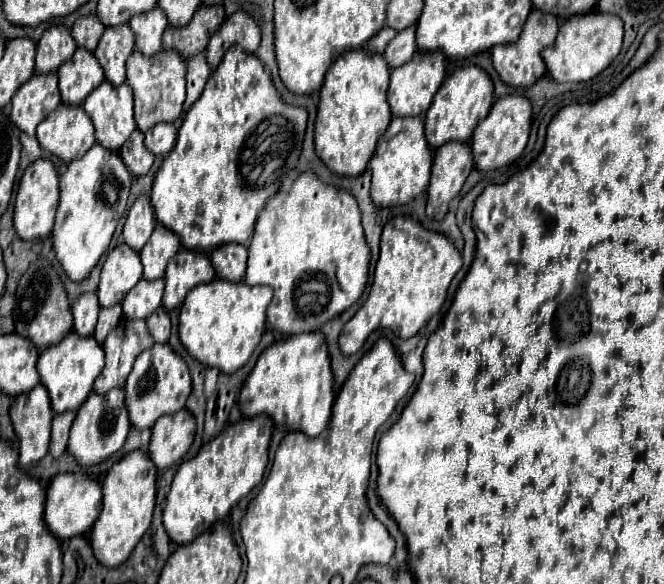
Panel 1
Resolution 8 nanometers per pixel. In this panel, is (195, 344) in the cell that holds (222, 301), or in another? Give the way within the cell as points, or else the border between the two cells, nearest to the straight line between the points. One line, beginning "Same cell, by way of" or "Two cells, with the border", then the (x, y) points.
Same cell, by way of (195, 341)

